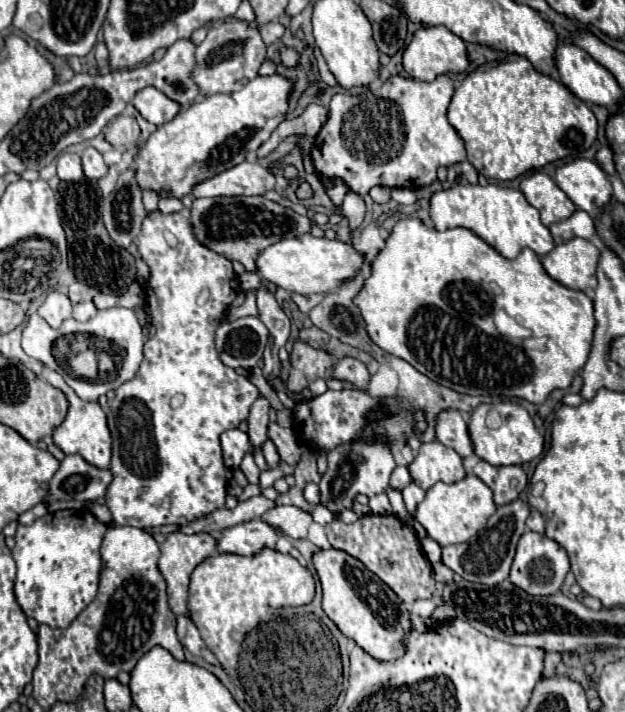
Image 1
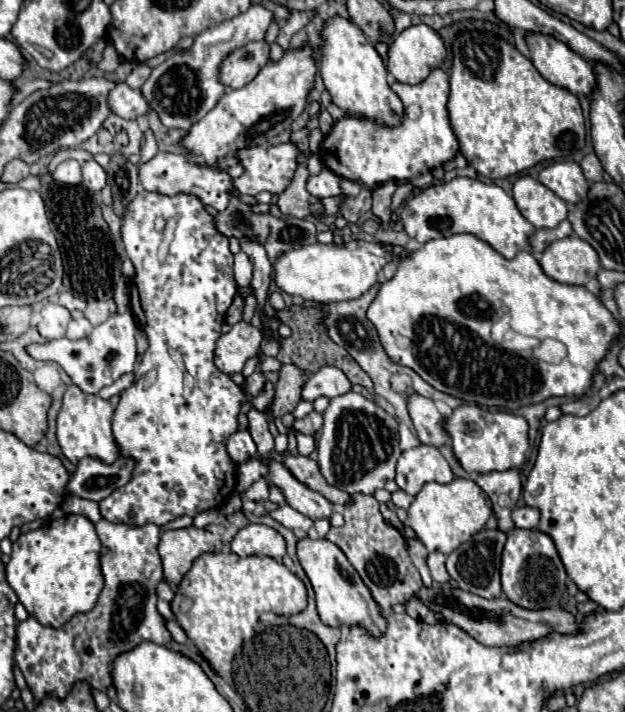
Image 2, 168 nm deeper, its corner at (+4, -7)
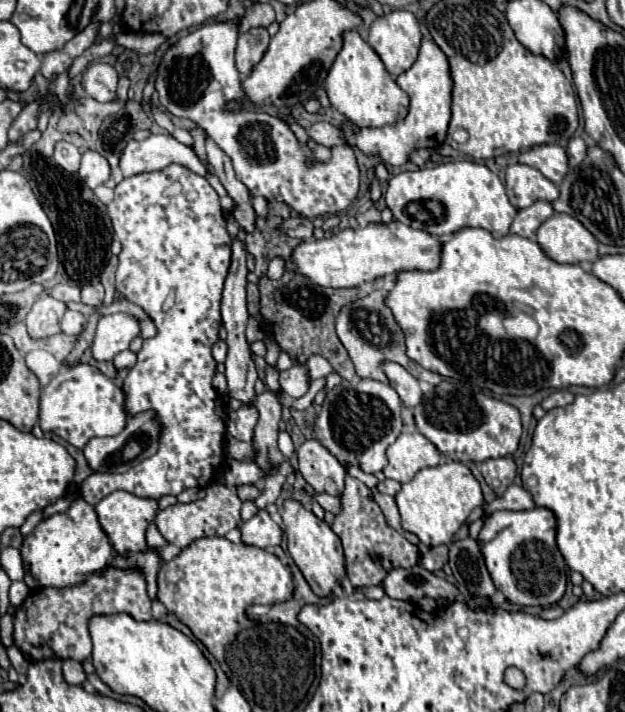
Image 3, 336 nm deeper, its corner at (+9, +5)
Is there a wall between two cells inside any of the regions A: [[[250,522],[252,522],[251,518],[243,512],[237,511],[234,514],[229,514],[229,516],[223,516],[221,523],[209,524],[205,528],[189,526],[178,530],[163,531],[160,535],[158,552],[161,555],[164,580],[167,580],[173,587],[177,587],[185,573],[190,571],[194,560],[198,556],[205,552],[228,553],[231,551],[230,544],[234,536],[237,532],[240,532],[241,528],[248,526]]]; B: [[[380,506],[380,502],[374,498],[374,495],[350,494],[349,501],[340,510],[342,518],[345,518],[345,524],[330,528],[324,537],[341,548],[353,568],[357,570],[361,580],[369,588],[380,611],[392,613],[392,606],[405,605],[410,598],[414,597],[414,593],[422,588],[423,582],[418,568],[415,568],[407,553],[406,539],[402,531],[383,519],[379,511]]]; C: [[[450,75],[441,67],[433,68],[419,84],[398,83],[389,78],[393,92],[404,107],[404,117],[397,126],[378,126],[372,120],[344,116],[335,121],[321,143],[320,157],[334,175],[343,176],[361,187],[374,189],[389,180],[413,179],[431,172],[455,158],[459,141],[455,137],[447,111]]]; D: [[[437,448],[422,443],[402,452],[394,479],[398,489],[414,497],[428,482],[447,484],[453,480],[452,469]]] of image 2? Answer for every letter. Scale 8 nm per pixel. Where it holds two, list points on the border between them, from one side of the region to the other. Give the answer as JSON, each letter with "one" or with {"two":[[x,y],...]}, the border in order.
{"A":"one","B":"one","C":"one","D":"one"}

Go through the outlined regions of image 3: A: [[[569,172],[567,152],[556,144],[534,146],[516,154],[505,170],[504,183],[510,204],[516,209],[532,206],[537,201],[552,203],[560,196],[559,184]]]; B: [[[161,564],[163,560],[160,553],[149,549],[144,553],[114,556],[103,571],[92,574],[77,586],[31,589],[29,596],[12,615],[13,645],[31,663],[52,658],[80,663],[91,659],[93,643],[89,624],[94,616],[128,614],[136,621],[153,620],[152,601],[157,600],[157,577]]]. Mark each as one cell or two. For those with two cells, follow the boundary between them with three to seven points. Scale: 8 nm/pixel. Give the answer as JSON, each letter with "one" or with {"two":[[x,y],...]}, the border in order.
{"A":{"two":[[515,160],[535,167],[558,185]]},"B":{"two":[[109,565],[137,567],[143,574],[146,583],[146,593],[151,601]]}}

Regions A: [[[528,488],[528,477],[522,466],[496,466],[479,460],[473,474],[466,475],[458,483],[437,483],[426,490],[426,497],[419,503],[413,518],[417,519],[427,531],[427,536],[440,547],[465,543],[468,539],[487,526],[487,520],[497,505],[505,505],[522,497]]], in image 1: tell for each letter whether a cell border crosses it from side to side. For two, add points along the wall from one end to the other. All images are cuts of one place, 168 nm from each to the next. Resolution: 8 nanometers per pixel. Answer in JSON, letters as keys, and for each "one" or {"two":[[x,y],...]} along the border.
{"A":{"two":[[473,474],[491,491],[493,502],[496,506]]}}

